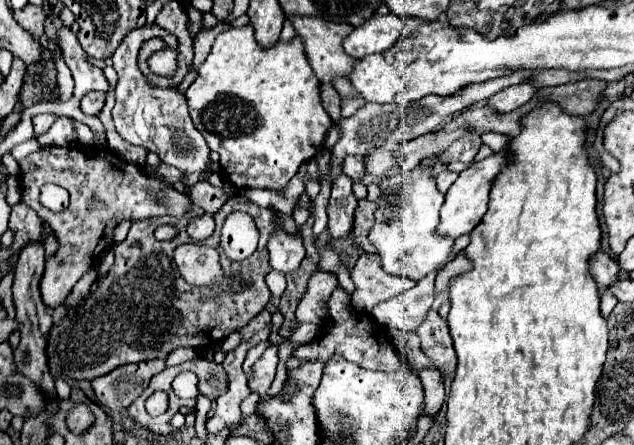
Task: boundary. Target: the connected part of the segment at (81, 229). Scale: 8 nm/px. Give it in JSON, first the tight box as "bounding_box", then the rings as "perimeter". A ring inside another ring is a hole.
{"bounding_box":[17,146,191,308],"perimeter":[[[75,146],[39,148],[17,164],[21,168],[21,202],[33,208],[37,216],[51,226],[59,242],[59,250],[47,258],[41,278],[41,296],[51,308],[57,308],[71,294],[75,282],[93,266],[95,258],[113,244],[113,230],[119,222],[149,216],[184,216],[191,211],[189,200],[185,200],[181,192],[145,176],[139,168],[123,168],[121,160],[105,150],[81,150]],[[47,182],[59,184],[69,192],[69,206],[63,212],[51,212],[39,204],[39,188]]]}

